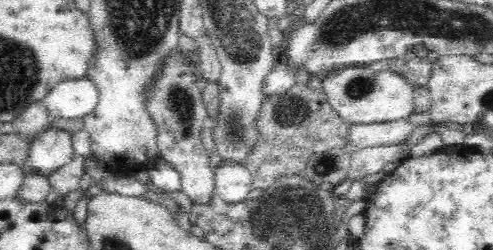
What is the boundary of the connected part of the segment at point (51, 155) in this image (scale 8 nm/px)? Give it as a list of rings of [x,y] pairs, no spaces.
[[[48,131],[32,146],[26,165],[34,173],[55,173],[74,158],[71,136],[63,131]]]

